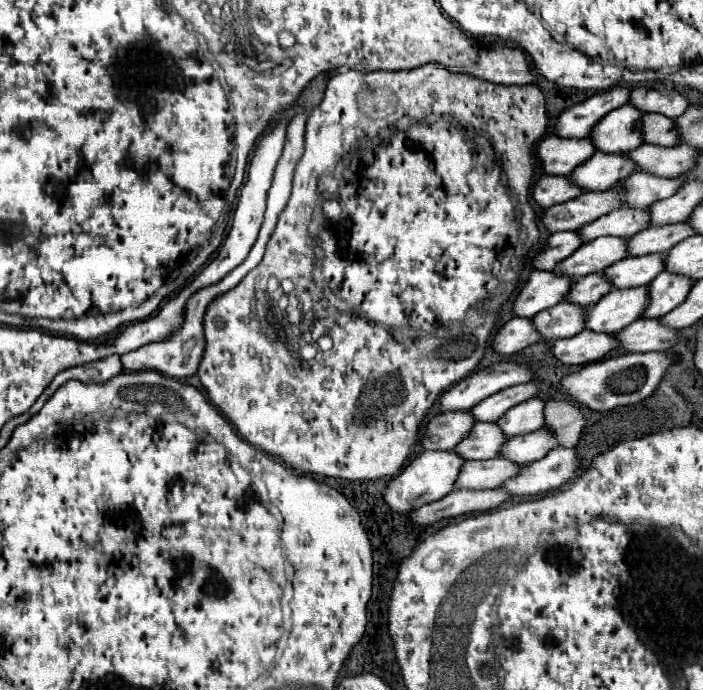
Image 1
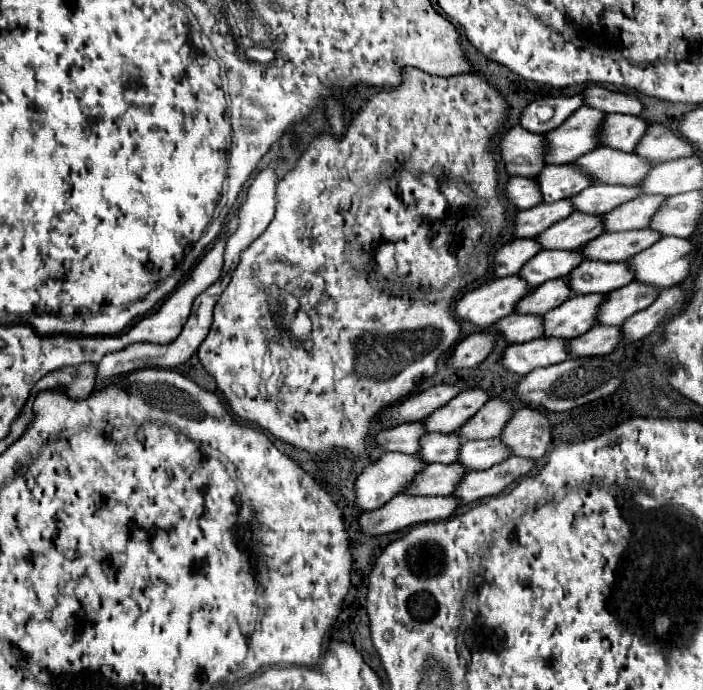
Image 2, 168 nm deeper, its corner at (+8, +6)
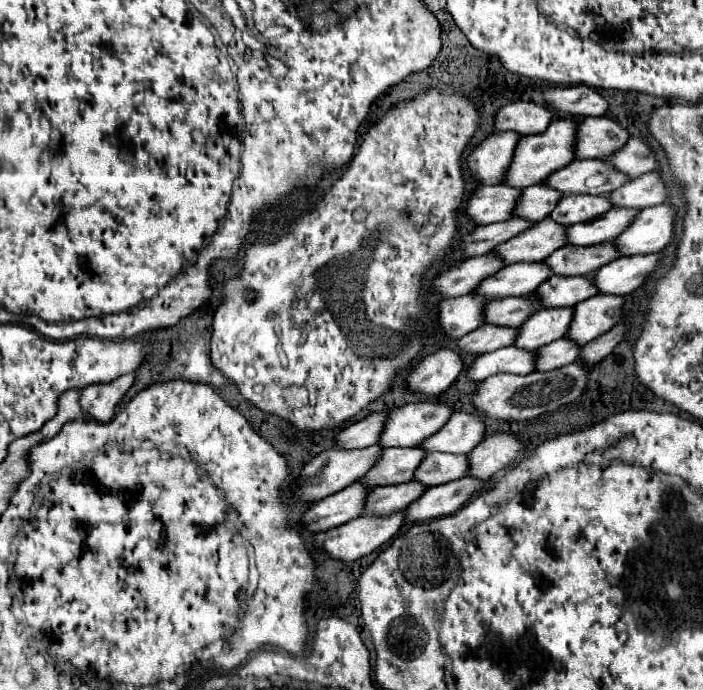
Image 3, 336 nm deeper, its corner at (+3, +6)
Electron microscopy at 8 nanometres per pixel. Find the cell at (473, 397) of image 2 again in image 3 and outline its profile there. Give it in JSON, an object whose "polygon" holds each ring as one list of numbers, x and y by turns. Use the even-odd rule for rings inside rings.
{"polygon":[[409,403,389,411,381,439,381,447,417,447,423,439,439,431,451,417,447,405,437,403]]}

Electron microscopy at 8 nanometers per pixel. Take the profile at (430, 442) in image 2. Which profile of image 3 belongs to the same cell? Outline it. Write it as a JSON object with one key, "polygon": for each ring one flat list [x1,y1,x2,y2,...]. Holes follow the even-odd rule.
{"polygon":[[417,447,383,449,381,459,377,459,377,463,373,463,373,467,359,481,365,487,405,483,413,477,413,473,423,457,425,457,425,453,421,449,417,451]]}

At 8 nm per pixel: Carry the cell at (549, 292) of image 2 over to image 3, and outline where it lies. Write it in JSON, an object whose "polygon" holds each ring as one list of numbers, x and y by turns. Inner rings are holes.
{"polygon":[[505,297,489,301,483,307,483,323,503,325,503,327,521,327,521,323,539,309,533,297]]}

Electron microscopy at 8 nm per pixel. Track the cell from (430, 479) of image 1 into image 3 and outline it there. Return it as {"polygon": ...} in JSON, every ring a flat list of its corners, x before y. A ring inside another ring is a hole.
{"polygon":[[355,481,349,487,315,501,301,517,301,523,313,533,343,525,361,515,367,493,367,487,361,487,361,483]]}

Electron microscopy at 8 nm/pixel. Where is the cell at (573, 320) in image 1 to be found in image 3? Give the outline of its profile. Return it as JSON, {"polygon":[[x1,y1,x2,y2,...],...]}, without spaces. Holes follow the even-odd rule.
{"polygon":[[481,325,475,331,467,333,465,337,457,339,455,345,457,349,471,353,471,355,481,355,489,353,507,345,513,345,517,337,517,329,511,327,497,327,497,325]]}

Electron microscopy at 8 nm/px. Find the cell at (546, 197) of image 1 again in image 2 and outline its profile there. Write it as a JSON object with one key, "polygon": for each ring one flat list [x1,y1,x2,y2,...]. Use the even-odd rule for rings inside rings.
{"polygon":[[512,177,506,185,506,195,518,209,530,209,544,201,534,177]]}

